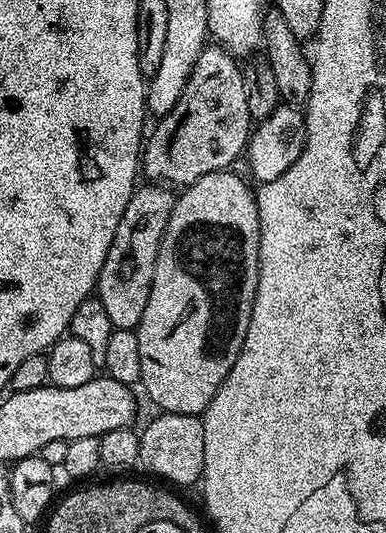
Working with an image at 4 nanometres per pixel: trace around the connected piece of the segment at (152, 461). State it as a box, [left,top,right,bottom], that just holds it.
[138,414,204,487]

